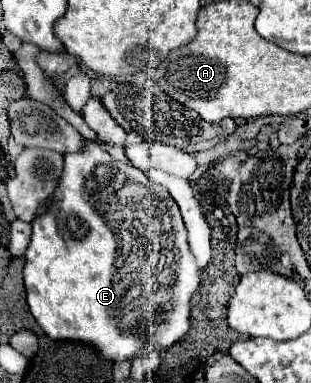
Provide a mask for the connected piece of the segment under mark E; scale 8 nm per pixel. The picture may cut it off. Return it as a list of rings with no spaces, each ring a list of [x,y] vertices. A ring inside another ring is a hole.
[[[83,139],[83,147],[77,153],[65,153],[63,155],[63,173],[61,179],[53,191],[51,205],[43,215],[37,215],[31,223],[33,235],[29,241],[29,247],[25,251],[25,269],[23,269],[23,279],[25,279],[25,289],[27,289],[27,303],[37,319],[37,323],[43,327],[45,333],[49,333],[51,339],[73,339],[73,341],[85,341],[97,347],[99,355],[111,361],[127,361],[133,359],[135,355],[141,355],[149,349],[167,349],[175,341],[183,339],[185,333],[189,331],[189,301],[195,289],[199,287],[199,271],[197,265],[193,263],[193,255],[187,247],[187,231],[179,213],[177,203],[173,197],[167,193],[165,187],[155,185],[143,171],[139,169],[127,169],[119,161],[115,161],[99,143]],[[127,255],[127,273],[117,273],[115,263],[119,257]]]

